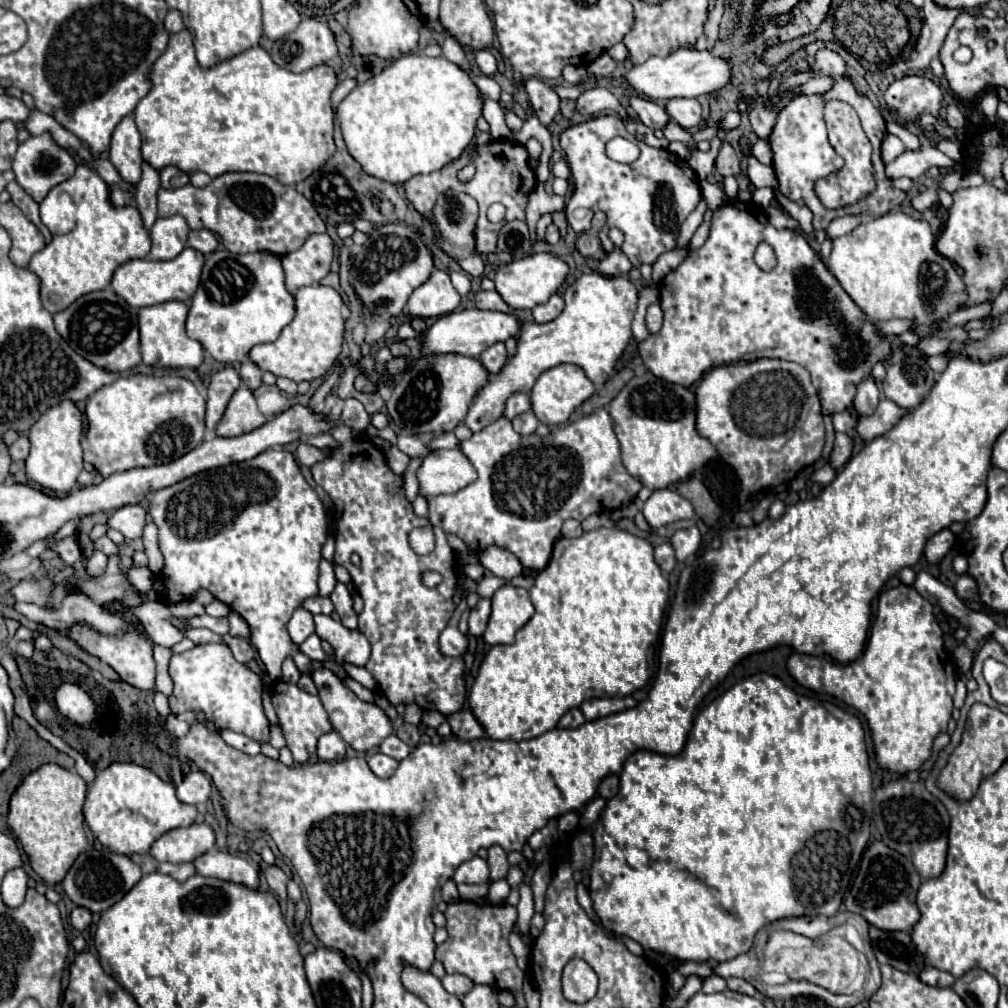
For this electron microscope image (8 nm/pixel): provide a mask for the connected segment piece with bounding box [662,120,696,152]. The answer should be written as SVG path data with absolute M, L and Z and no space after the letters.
M670 120L670 122L666 124L666 128L662 128L662 130L664 130L664 138L666 138L666 140L670 140L670 142L672 142L672 140L680 140L680 142L684 142L684 144L688 146L690 152L696 150L696 142L694 142L692 134L686 132L686 130L682 130L676 122Z

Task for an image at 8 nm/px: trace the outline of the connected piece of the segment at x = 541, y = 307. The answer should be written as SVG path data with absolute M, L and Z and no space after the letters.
M552 294L548 302L534 306L532 316L534 316L534 322L544 324L544 322L552 322L554 318L558 318L562 310L564 310L564 300L562 300L562 296Z

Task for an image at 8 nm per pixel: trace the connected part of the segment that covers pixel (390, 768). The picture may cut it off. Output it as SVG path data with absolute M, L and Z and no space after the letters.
M372 752L372 754L368 756L368 766L372 768L372 772L374 772L376 776L388 778L390 774L394 774L398 762L396 762L394 758L382 754L382 752Z

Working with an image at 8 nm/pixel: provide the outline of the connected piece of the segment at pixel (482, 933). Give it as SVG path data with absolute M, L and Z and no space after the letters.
M458 900L448 904L444 914L448 920L448 938L436 948L436 960L444 964L446 974L464 974L474 984L486 984L496 990L522 990L524 972L516 966L512 948L508 944L508 936L518 918L514 906L488 906Z

